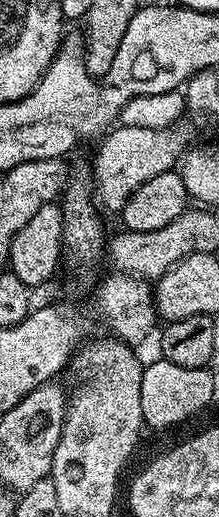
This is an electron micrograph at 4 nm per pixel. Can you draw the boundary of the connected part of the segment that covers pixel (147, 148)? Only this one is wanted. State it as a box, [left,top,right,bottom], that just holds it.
[92,122,191,213]

